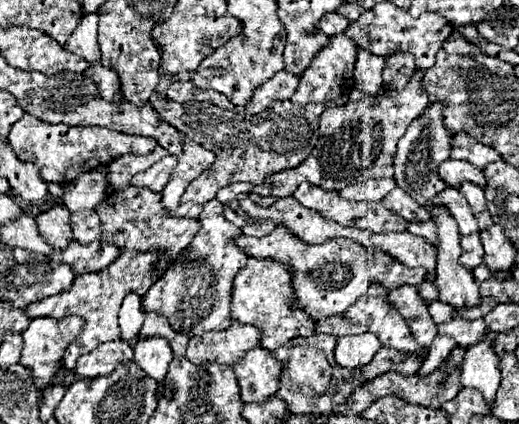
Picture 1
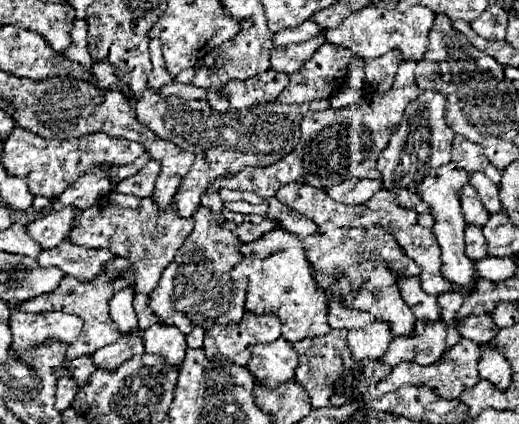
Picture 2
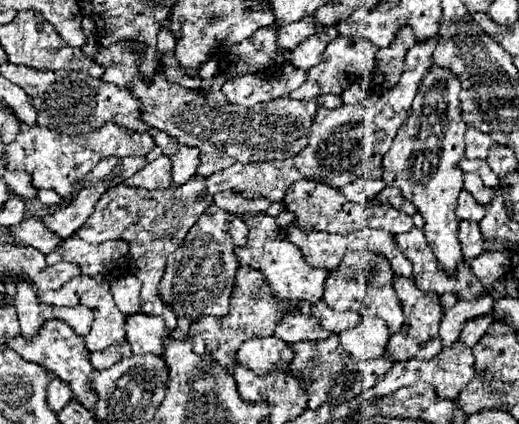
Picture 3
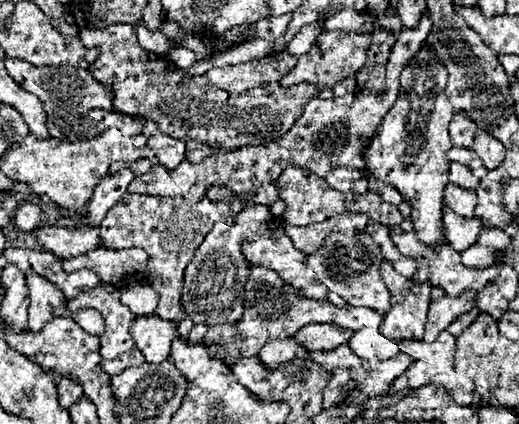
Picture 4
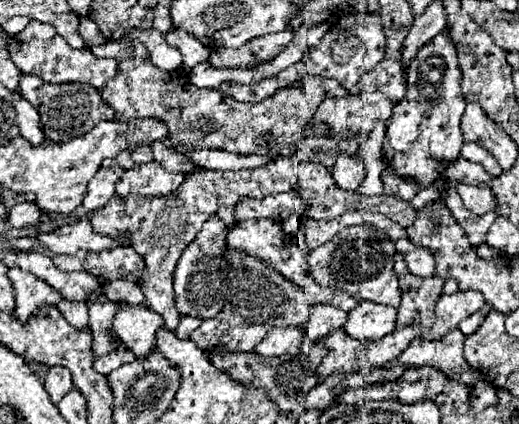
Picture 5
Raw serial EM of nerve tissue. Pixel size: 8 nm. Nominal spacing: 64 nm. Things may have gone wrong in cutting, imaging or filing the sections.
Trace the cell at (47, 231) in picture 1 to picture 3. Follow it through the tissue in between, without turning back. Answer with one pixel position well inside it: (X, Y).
(65, 223)

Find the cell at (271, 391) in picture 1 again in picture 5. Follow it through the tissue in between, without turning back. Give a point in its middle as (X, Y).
(280, 343)

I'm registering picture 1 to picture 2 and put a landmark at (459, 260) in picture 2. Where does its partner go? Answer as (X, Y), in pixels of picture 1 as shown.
(458, 265)

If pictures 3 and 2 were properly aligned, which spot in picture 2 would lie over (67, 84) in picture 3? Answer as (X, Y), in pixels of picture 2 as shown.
(58, 89)

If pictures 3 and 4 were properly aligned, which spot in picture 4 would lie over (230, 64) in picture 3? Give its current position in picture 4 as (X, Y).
(215, 51)

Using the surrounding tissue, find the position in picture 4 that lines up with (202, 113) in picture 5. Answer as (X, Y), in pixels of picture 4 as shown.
(191, 97)

